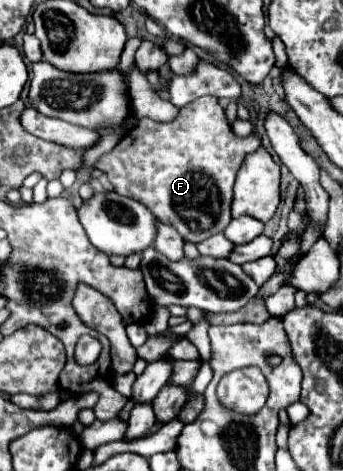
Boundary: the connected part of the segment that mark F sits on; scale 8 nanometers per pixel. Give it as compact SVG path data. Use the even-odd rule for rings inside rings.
M202 96L190 102L188 106L184 106L174 122L160 124L148 118L140 120L138 126L132 128L110 154L104 154L96 162L96 168L106 172L112 184L112 190L116 194L142 202L146 208L150 208L156 220L168 226L174 226L180 232L182 240L198 244L210 238L212 234L224 232L226 224L230 224L232 186L234 186L236 172L244 156L248 152L254 152L258 146L260 146L260 138L256 134L250 134L248 138L234 136L216 96Z

